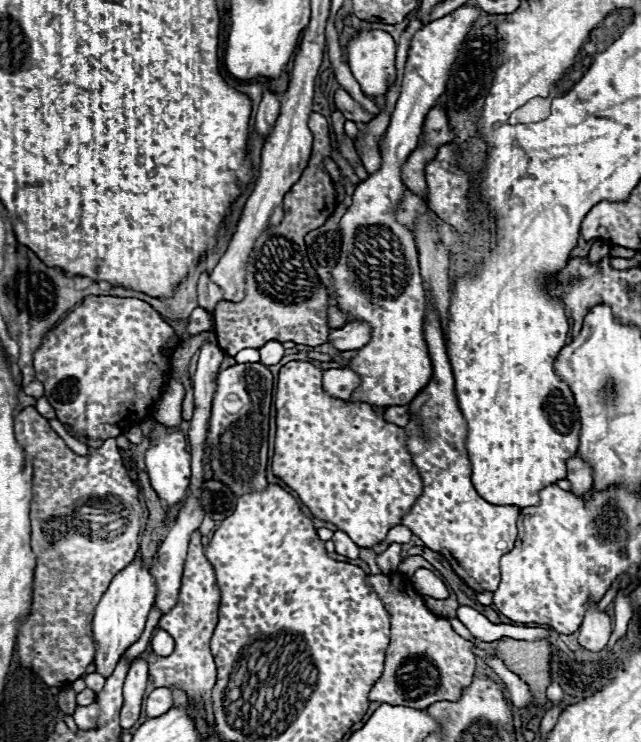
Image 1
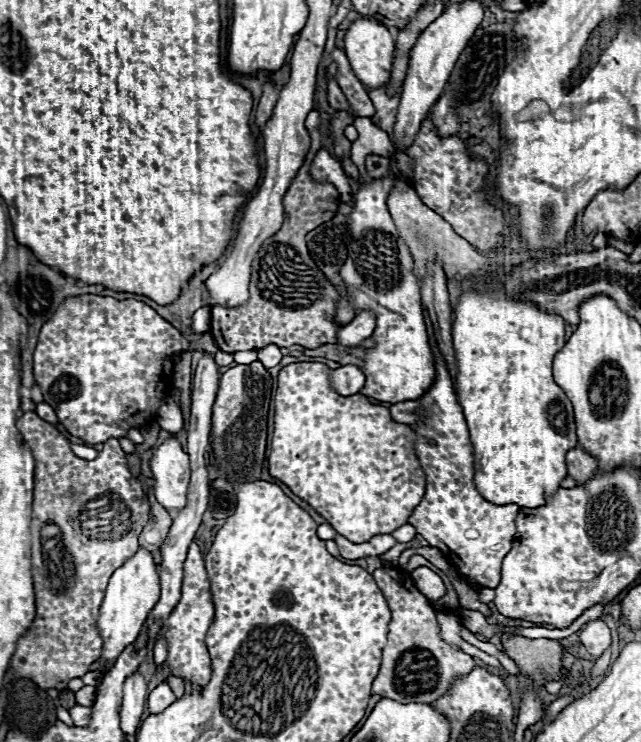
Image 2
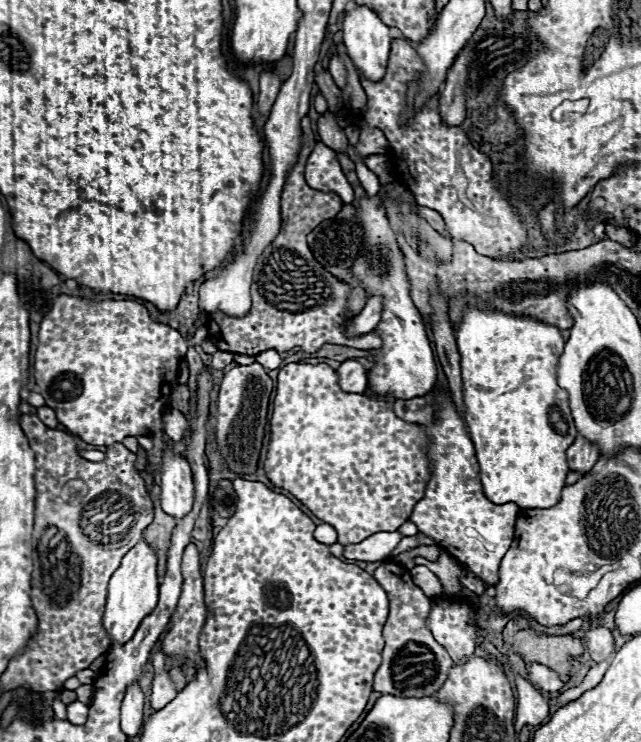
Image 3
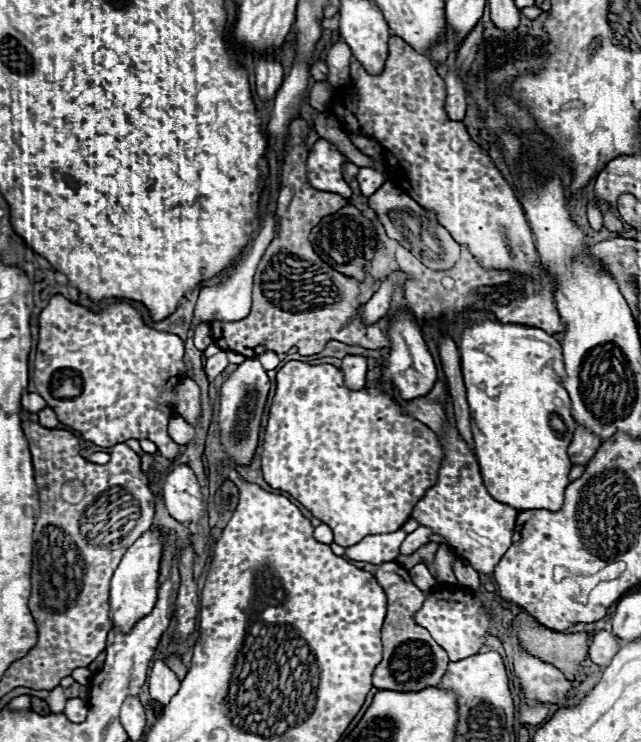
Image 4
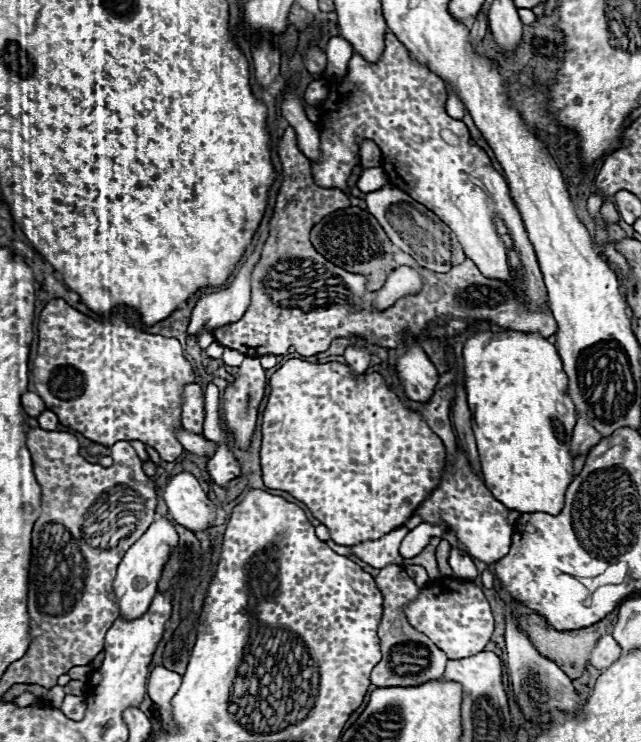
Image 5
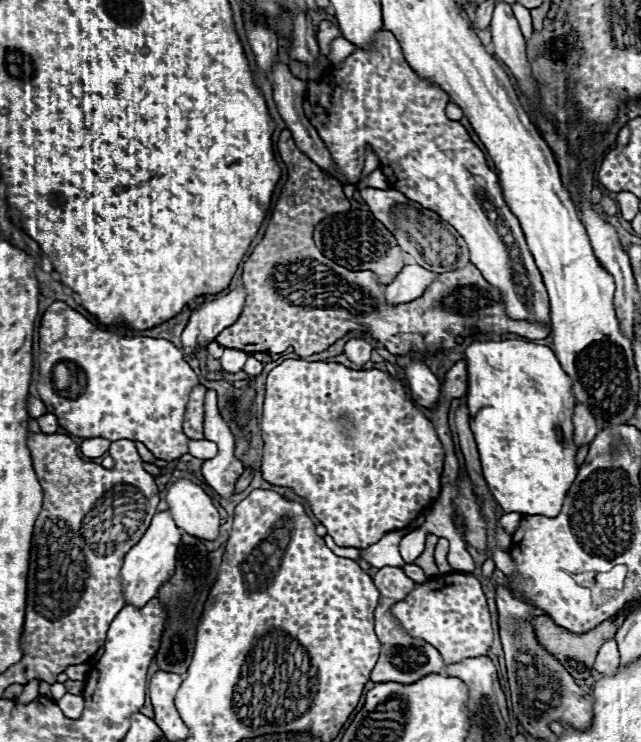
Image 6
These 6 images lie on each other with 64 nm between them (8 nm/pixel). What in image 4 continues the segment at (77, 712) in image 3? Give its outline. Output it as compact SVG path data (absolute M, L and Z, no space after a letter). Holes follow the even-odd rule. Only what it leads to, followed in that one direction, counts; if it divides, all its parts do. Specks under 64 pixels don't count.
M70 698L70 700L66 702L64 714L68 716L68 720L72 720L72 722L80 722L80 720L84 720L86 712L88 712L86 702L80 700L80 698Z

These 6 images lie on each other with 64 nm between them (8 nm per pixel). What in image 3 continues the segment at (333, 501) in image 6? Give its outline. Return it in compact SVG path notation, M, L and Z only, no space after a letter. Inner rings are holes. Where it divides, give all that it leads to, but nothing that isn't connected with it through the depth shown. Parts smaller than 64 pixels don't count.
M290 362L286 364L280 374L278 374L278 390L274 396L274 410L272 410L272 420L270 420L270 442L268 442L268 454L264 460L264 472L270 478L270 482L276 488L284 488L288 490L292 496L296 496L304 506L308 506L312 510L312 514L320 520L324 520L326 524L330 524L336 534L338 534L338 542L342 546L348 544L358 544L360 540L376 534L376 532L394 532L398 530L408 516L412 514L412 508L416 506L416 502L420 498L424 498L424 490L426 484L430 480L430 458L428 458L428 448L430 448L430 436L426 434L426 428L422 424L410 424L404 422L402 418L398 418L394 414L394 406L392 402L376 396L376 394L352 394L352 392L344 392L338 386L338 374L334 368L330 368L328 364L300 364L300 362Z

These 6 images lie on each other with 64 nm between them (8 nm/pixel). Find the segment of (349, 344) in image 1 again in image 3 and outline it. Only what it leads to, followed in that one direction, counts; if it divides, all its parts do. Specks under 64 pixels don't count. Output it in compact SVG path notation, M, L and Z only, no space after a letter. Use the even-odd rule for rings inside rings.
M382 296L368 298L364 310L348 326L348 334L350 336L358 336L358 334L364 334L364 332L372 332L378 326L378 322L380 322L382 310L384 310L384 298Z

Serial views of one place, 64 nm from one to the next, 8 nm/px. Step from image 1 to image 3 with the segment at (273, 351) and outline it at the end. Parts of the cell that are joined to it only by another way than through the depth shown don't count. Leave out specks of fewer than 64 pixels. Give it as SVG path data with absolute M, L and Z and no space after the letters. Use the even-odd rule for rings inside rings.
M266 350L266 352L260 352L260 354L256 356L256 360L258 360L264 368L270 368L270 370L278 368L278 366L280 366L280 362L282 362L276 350Z

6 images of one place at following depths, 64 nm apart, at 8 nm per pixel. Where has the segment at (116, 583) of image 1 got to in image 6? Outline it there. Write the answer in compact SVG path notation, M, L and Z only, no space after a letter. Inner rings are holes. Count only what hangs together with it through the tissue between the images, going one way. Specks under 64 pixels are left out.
M162 510L156 512L152 518L150 528L146 530L146 534L142 536L142 540L126 554L124 558L124 566L120 570L122 576L122 588L124 588L124 596L126 596L126 604L142 608L148 600L156 598L158 588L162 584L166 584L172 574L174 574L174 562L176 562L176 550L180 546L182 540L182 532L174 522L174 516L170 510Z

